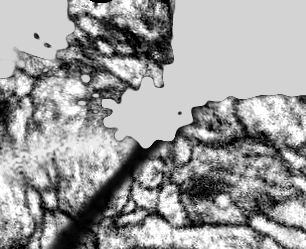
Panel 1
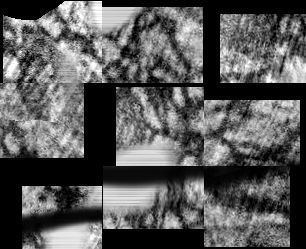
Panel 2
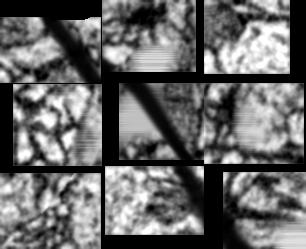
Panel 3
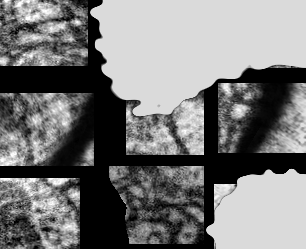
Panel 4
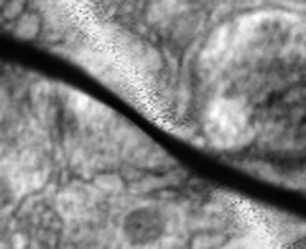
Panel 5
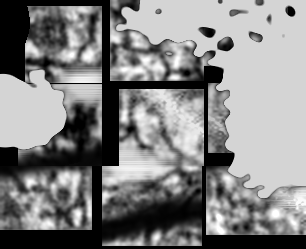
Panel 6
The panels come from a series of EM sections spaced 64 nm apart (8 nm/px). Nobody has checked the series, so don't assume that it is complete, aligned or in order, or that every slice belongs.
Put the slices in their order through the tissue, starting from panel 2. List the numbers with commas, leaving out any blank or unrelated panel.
2, 5, 3, 1, 4, 6

